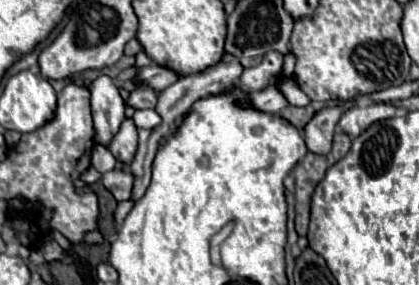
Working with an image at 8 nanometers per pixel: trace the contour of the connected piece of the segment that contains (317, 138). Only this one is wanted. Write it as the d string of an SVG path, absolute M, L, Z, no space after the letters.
M354 101L344 103L342 107L326 107L322 111L318 111L312 121L304 127L304 135L306 135L306 147L310 153L316 155L328 155L332 149L332 135L334 135L334 127L342 115L344 109L348 109Z

